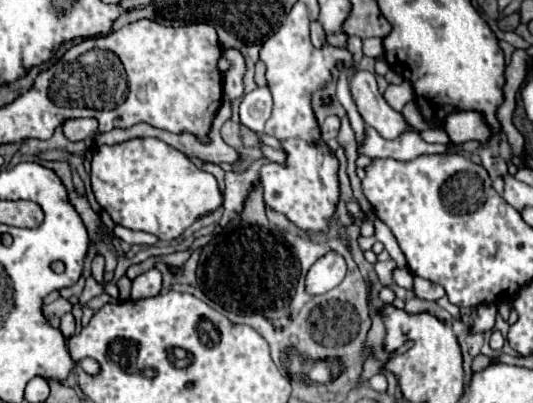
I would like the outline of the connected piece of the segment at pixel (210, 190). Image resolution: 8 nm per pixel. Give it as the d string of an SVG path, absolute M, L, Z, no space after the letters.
M159 139L101 145L91 161L91 187L99 205L117 225L153 233L161 241L181 237L199 215L219 209L223 203L215 177L197 169L189 157Z

